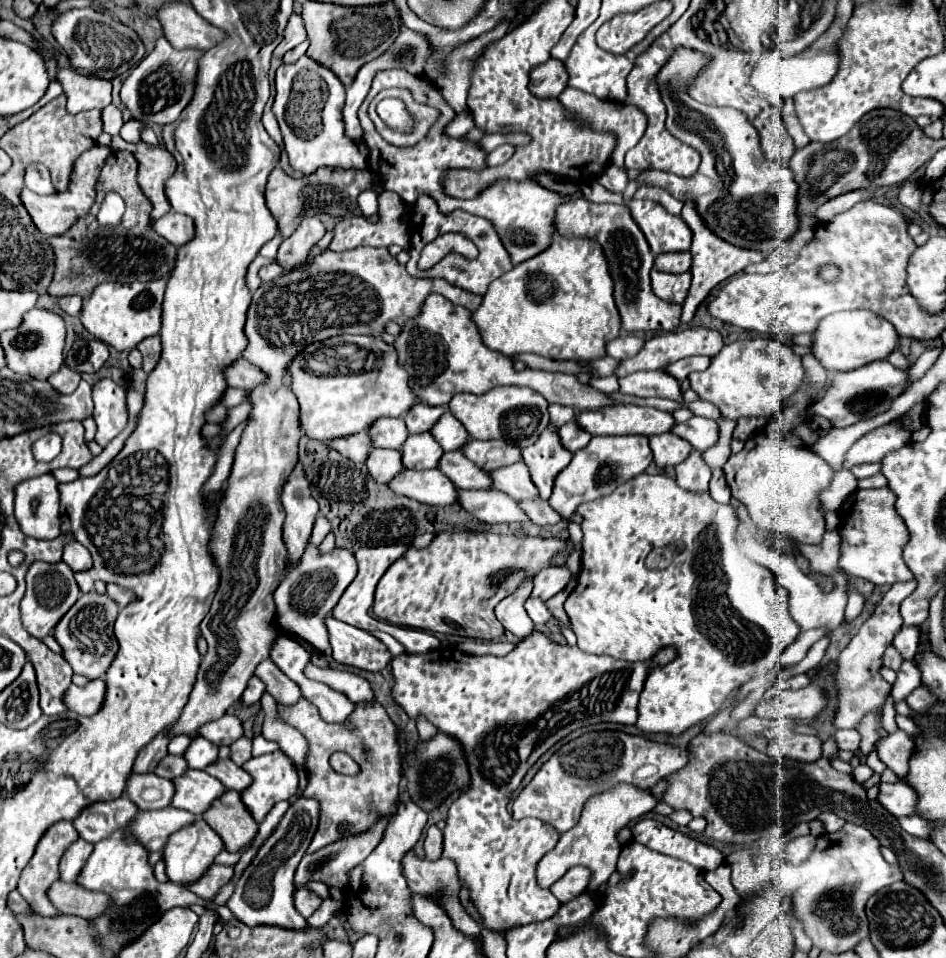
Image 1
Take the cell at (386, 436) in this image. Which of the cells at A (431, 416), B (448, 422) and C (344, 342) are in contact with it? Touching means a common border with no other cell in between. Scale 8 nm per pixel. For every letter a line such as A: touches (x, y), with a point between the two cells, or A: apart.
A: touches (405, 424)
B: apart
C: touches (383, 417)

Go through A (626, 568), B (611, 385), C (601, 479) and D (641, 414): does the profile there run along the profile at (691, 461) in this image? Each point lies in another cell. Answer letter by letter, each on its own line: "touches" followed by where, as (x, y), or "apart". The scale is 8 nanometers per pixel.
A: touches (686, 488)
B: apart
C: apart
D: apart

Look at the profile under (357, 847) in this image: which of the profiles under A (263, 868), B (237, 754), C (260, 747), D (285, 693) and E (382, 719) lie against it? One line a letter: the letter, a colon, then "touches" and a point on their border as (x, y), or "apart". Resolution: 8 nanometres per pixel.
A: touches (295, 871)
B: apart
C: apart
D: apart
E: touches (349, 835)

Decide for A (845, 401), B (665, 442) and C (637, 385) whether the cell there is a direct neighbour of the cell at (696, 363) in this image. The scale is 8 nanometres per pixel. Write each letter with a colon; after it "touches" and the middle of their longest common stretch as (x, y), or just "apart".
A: apart
B: apart
C: touches (672, 375)

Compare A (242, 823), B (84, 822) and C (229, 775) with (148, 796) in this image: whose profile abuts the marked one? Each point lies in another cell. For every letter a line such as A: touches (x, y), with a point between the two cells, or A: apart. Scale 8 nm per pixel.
A: apart
B: touches (132, 800)
C: apart

